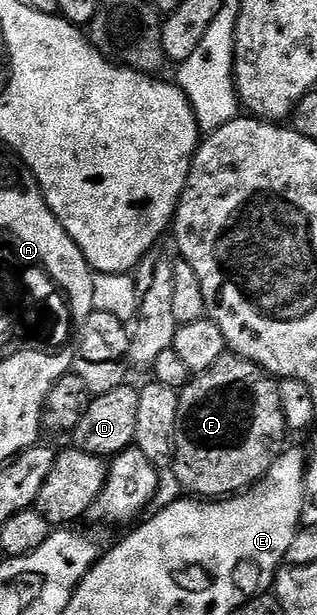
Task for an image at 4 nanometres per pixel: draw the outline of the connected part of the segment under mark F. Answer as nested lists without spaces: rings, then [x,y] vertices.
[[[224,357],[208,371],[198,372],[179,391],[173,440],[175,464],[171,471],[176,481],[187,490],[184,492],[195,497],[230,497],[246,491],[266,475],[281,447],[279,430],[285,427],[281,395],[277,387],[275,391],[274,385],[266,374],[260,373],[254,366],[235,357]]]

